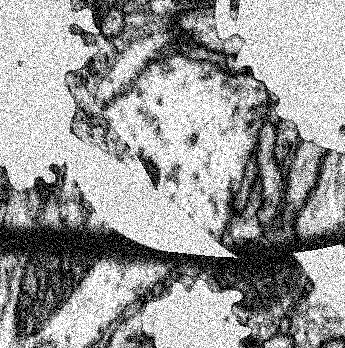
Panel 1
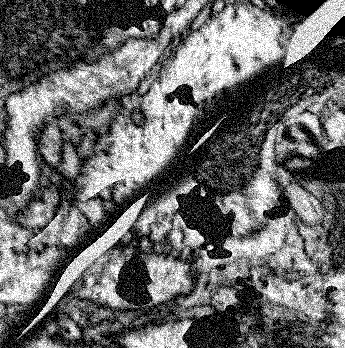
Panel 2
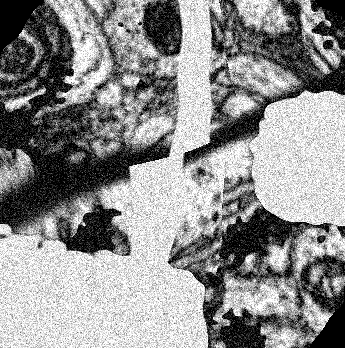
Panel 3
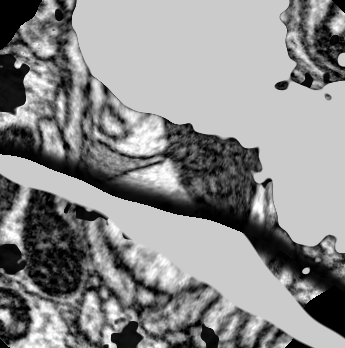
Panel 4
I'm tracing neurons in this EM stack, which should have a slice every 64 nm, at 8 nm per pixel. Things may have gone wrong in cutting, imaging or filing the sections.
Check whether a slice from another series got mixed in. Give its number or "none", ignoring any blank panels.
none

